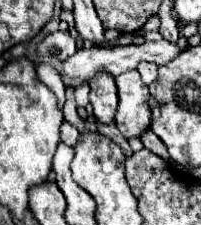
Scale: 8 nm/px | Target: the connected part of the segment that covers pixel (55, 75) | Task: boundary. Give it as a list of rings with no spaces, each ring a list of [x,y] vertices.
[[[40,63],[36,66],[36,73],[37,73],[38,79],[41,82],[43,82],[45,85],[47,85],[56,95],[58,99],[58,105],[60,109],[62,109],[64,102],[66,100],[66,97],[65,97],[66,88],[61,79],[60,74],[53,69],[55,68],[53,68],[49,64]]]

